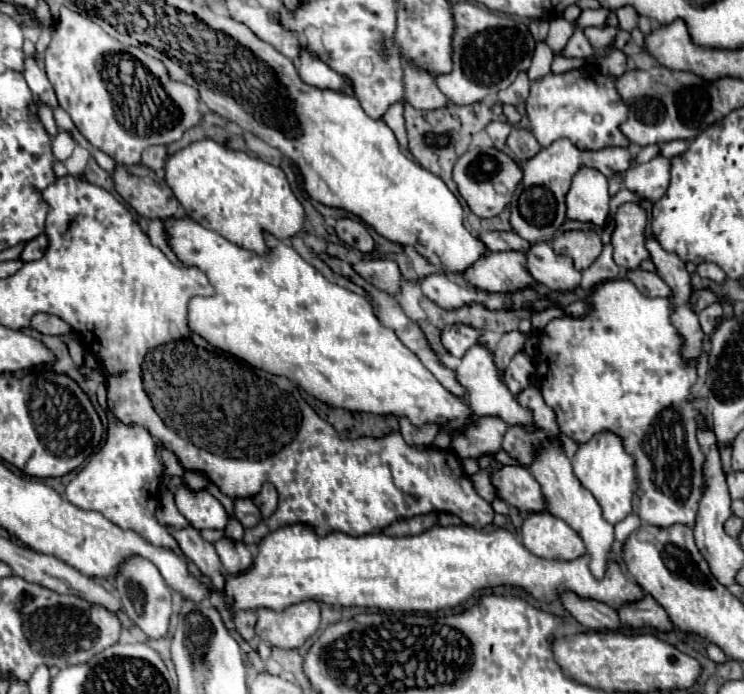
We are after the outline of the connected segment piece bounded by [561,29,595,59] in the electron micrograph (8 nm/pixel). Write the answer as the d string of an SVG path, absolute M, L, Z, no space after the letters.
M575 29L573 37L569 39L569 43L567 43L565 49L561 51L561 55L563 55L563 57L577 57L577 59L581 59L581 57L591 57L591 55L595 55L595 49L589 45L589 41L587 41L585 35L583 35L583 31L581 31L581 29Z

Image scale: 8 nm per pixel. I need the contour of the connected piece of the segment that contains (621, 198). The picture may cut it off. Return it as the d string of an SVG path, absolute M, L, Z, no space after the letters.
M623 187L623 189L611 199L611 203L609 203L609 219L613 219L613 213L617 211L617 207L623 205L623 203L627 203L627 201L641 201L641 197L639 197L637 193L633 193L633 191L629 191L629 189Z

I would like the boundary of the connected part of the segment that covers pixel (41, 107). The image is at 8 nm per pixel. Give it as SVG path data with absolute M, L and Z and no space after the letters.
M37 101L37 115L41 119L41 123L45 125L47 133L51 135L57 135L57 125L55 125L55 119L53 119L53 109L41 101Z

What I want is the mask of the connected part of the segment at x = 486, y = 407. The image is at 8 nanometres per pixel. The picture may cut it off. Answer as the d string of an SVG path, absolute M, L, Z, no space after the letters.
M477 343L477 347L471 347L471 349L463 355L461 365L457 367L457 379L459 379L459 383L469 391L469 397L467 397L467 403L469 403L469 407L471 407L469 423L475 423L477 419L491 415L491 417L503 419L507 425L521 425L527 433L537 431L531 409L523 407L523 405L519 403L517 395L509 391L505 379L499 375L499 369L497 369L497 365L495 365L495 361L493 361L493 353L491 353L485 345Z

